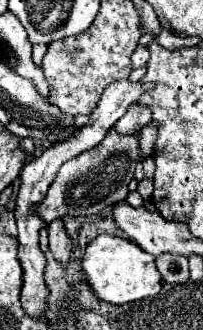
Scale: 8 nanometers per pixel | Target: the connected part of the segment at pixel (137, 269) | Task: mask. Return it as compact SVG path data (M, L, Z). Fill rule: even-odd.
M109 233L95 237L87 245L85 255L83 255L83 271L95 295L101 301L115 303L115 305L125 305L125 303L139 301L145 297L153 297L163 287L163 277L155 265L155 255L141 251L141 247L137 247L129 239L109 235Z

